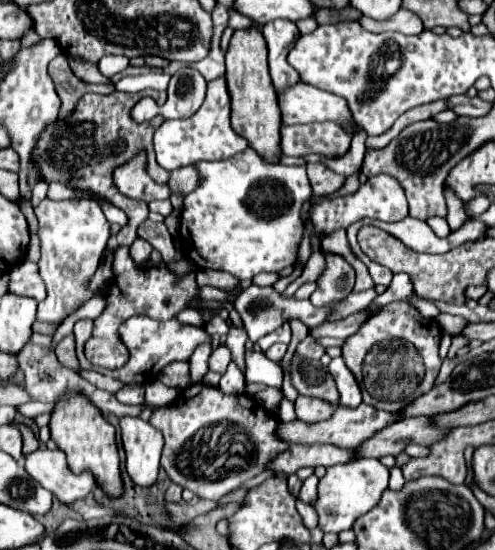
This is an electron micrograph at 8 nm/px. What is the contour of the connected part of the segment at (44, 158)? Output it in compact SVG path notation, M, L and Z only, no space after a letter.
M146 89L140 93L114 91L108 95L86 93L78 101L70 119L66 119L66 121L56 119L42 131L42 135L36 143L38 151L34 157L46 183L60 181L66 187L92 189L92 191L100 193L102 197L106 197L110 203L114 203L116 207L120 207L126 213L126 217L128 217L126 229L130 229L130 231L138 229L138 207L130 207L130 199L122 197L122 193L118 193L118 189L112 185L112 171L118 165L126 163L130 157L134 157L138 151L146 151L150 177L154 177L156 181L166 181L170 177L170 173L164 167L158 167L158 161L154 159L154 145L152 145L154 131L160 127L164 117L156 115L152 121L146 121L146 123L136 123L130 117L130 109L144 95L154 97L158 101L158 105L162 105L166 101L166 91L154 91L154 89Z

